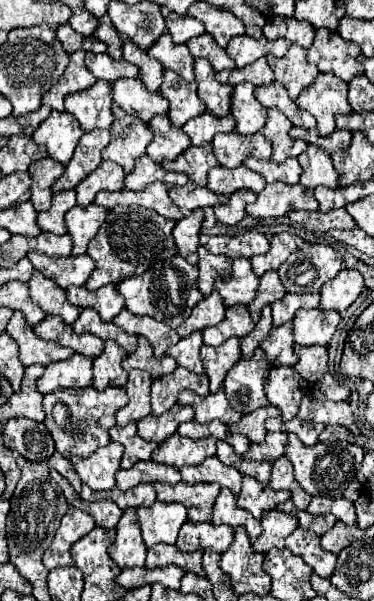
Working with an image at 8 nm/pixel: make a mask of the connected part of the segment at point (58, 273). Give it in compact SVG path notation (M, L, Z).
M43 253L27 255L33 267L53 279L59 287L67 289L69 285L85 285L89 275L93 273L93 259L89 255L69 255L69 257L47 257Z

